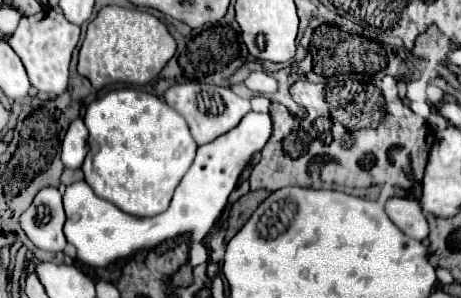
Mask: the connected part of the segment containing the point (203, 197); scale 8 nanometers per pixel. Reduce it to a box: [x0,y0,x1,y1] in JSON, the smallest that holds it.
[64,111,272,267]

